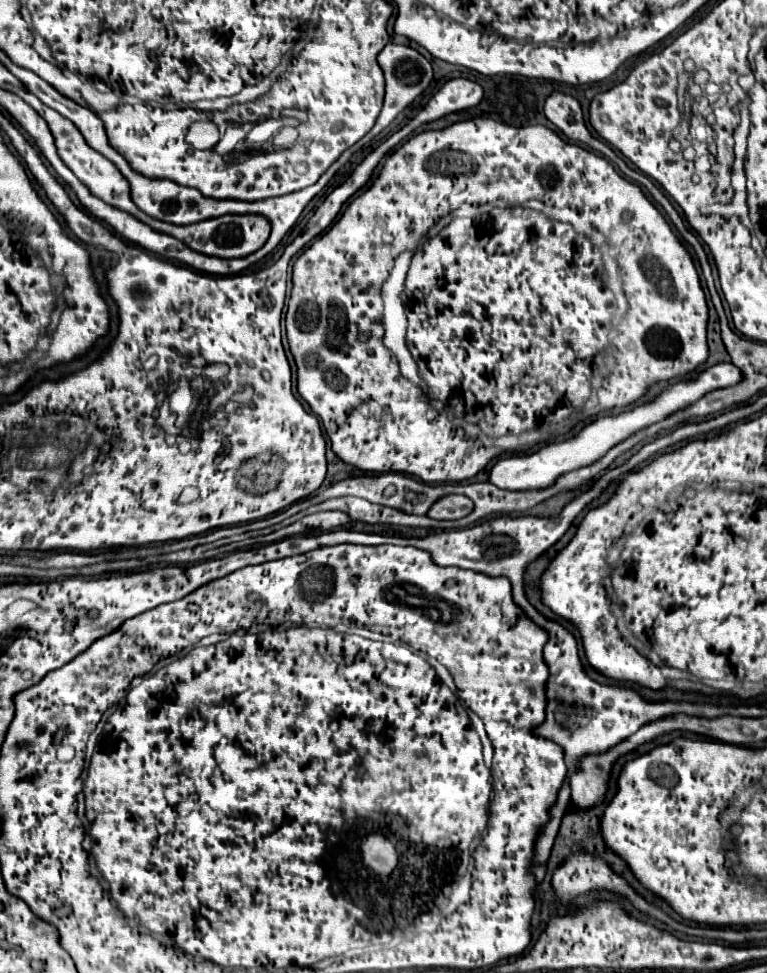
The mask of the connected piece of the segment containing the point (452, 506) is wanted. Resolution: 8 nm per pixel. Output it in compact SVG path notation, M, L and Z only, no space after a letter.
M449 495L441 497L441 501L437 501L427 515L433 519L461 519L467 517L471 511L473 511L473 501L469 497Z

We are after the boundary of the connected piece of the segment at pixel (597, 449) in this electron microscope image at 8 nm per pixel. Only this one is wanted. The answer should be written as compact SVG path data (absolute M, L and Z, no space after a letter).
M719 363L713 365L709 369L705 369L697 379L693 381L681 381L675 383L671 387L667 387L655 401L639 405L631 411L625 411L621 415L615 417L599 417L593 423L589 423L579 435L575 435L573 439L561 441L561 443L551 443L543 449L539 449L533 455L525 455L525 457L505 457L499 459L489 475L489 481L493 485L497 485L499 489L511 489L511 491L521 491L521 489L547 489L553 483L557 483L557 479L569 471L577 471L583 469L587 465L593 465L595 461L599 461L611 447L615 447L617 443L625 441L627 437L635 435L637 431L659 423L663 419L667 419L669 415L693 405L695 401L699 401L701 397L705 397L707 393L715 391L715 389L723 389L723 387L731 387L743 381L743 373L739 367L731 365L731 363Z

